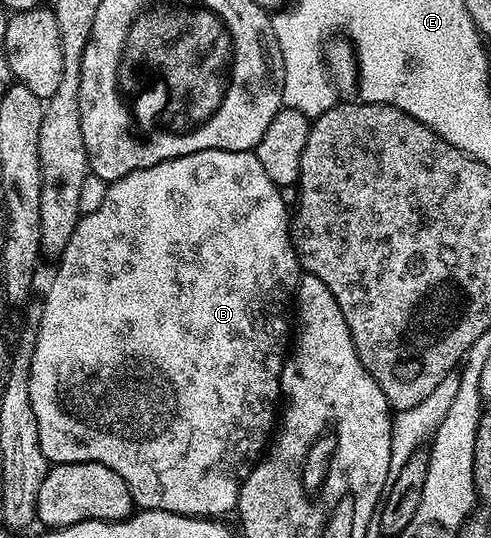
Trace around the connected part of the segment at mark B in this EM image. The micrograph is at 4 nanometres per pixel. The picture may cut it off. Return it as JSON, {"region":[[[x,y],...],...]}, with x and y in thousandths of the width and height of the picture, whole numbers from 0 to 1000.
{"region":[[[420,277],[354,292],[287,318],[269,318],[234,340],[218,342],[218,351],[208,381],[191,394],[165,398],[157,411],[149,439],[120,478],[122,498],[90,548],[90,572],[73,608],[73,647],[65,658],[57,714],[86,842],[106,864],[206,861],[216,872],[232,872],[232,879],[257,894],[271,937],[295,950],[456,961],[462,950],[481,950],[497,861],[511,862],[540,836],[566,779],[562,747],[568,751],[574,742],[570,703],[591,652],[587,578],[591,586],[591,565],[615,509],[611,483],[595,455],[589,379],[587,385],[578,379],[572,349],[542,329],[534,299],[525,299],[513,281]]]}

